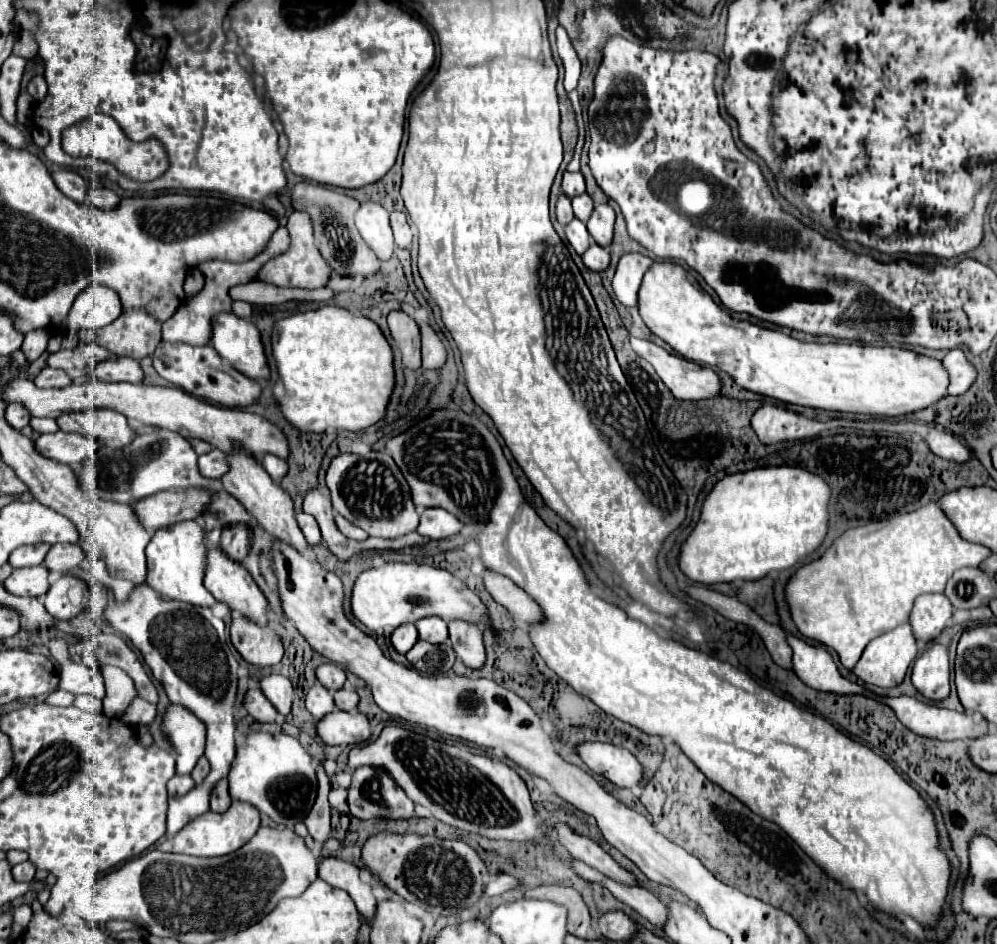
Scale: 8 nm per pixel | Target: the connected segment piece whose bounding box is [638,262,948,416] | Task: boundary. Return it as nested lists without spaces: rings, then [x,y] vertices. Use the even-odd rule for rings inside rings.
[[[654,262],[650,266],[638,292],[638,310],[650,332],[686,360],[722,370],[740,388],[786,404],[870,416],[904,416],[946,396],[948,376],[942,362],[934,358],[888,346],[804,342],[732,318],[676,262]]]

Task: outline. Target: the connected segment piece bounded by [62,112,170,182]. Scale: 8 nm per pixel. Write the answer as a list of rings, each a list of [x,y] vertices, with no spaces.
[[[94,112],[86,120],[76,122],[74,126],[66,128],[62,134],[62,147],[70,156],[94,156],[102,162],[112,164],[120,174],[124,174],[130,180],[138,182],[152,182],[162,176],[162,172],[168,170],[170,162],[166,156],[166,150],[158,140],[150,138],[146,142],[132,142],[122,128],[118,128],[118,122],[112,116],[104,116],[102,112]]]

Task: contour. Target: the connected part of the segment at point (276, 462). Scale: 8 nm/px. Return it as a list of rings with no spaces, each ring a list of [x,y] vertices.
[[[266,454],[266,456],[262,458],[262,466],[266,468],[266,472],[270,474],[270,478],[272,478],[276,484],[282,482],[282,476],[286,474],[286,460],[282,460],[282,458],[274,456],[274,454]]]

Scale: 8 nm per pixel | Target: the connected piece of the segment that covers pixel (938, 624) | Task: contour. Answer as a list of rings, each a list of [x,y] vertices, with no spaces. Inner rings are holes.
[[[944,594],[918,596],[910,614],[910,624],[916,640],[934,640],[946,628],[948,620],[952,618],[952,612],[954,606]]]

